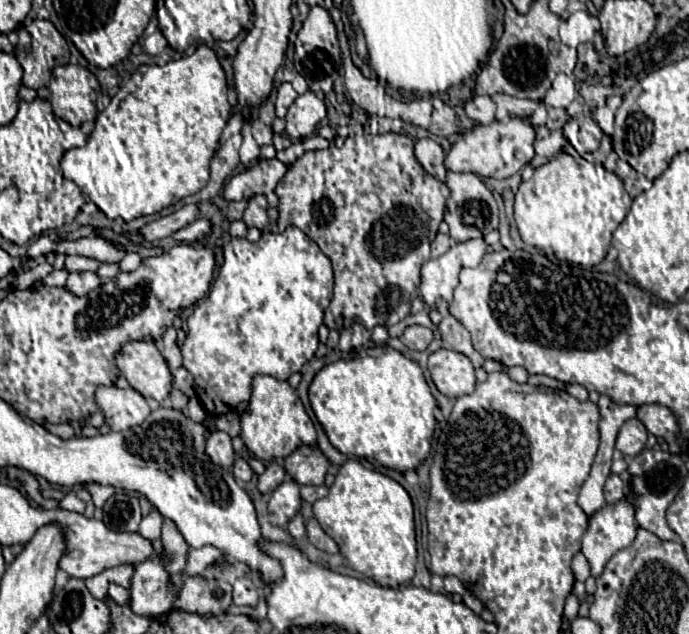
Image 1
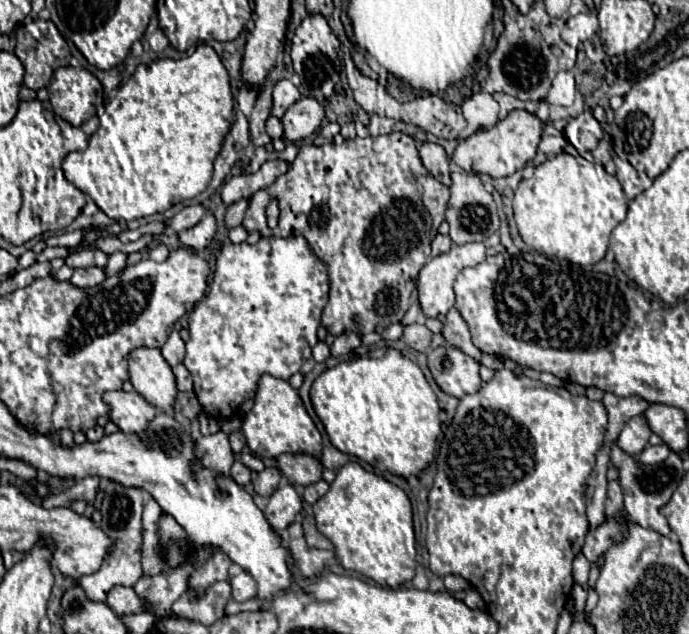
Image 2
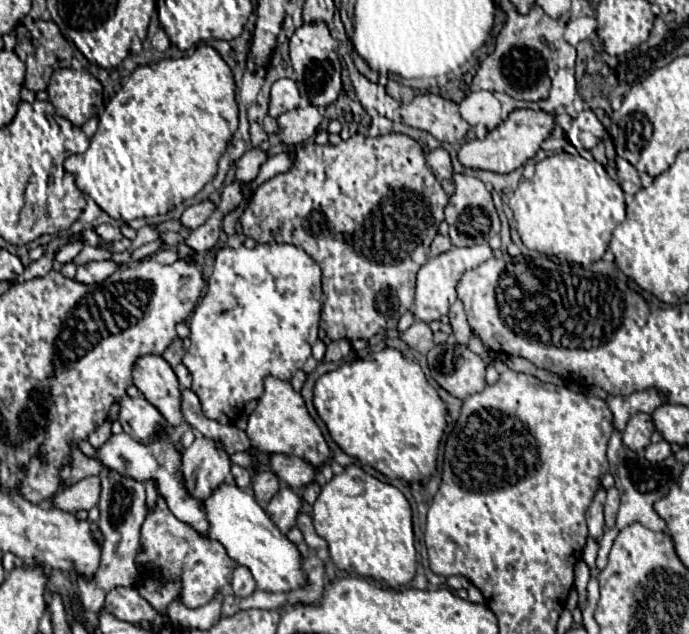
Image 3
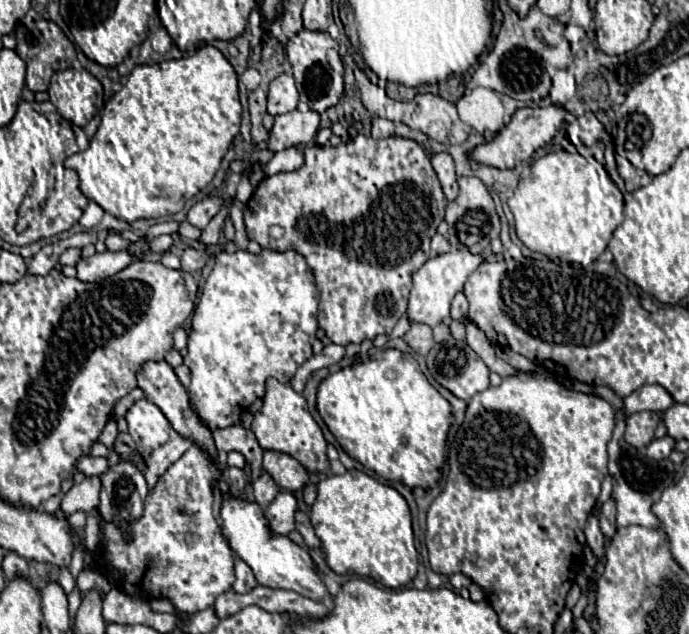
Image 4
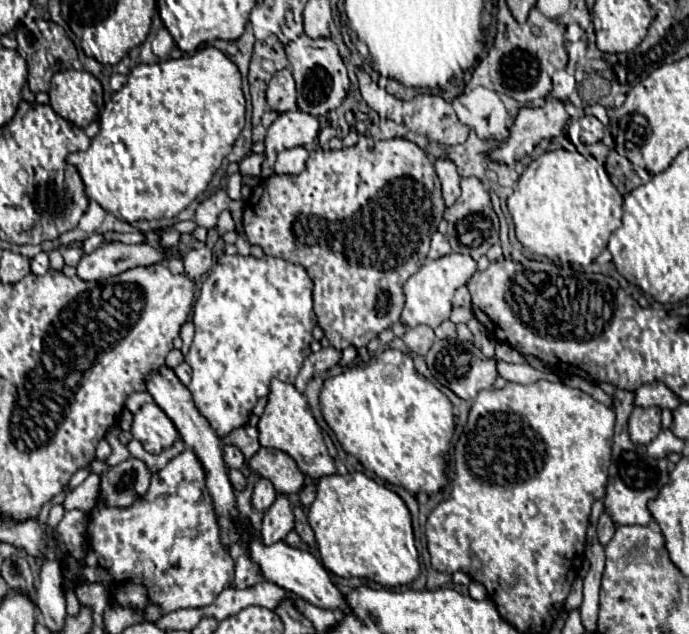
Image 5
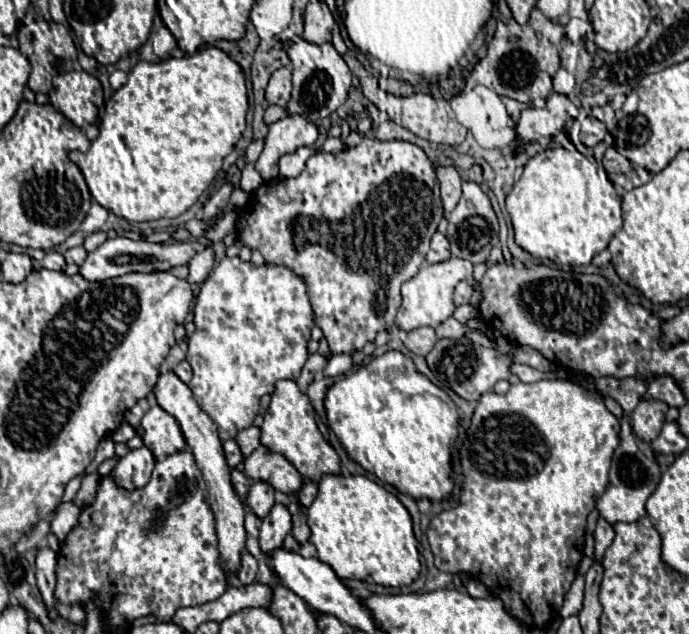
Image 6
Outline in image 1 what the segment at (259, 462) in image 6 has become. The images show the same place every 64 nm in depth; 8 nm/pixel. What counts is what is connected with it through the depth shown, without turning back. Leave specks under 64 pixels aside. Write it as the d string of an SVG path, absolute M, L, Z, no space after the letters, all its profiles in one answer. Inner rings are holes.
M302 446L295 450L282 462L284 470L298 482L298 484L324 484L324 476L330 468L326 456L318 446Z

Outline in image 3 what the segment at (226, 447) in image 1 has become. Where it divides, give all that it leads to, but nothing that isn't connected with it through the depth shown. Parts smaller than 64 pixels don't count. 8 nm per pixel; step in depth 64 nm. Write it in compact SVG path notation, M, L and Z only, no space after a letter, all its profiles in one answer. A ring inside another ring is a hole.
M196 432L196 440L182 454L180 478L190 496L204 502L230 474L230 458L214 440Z

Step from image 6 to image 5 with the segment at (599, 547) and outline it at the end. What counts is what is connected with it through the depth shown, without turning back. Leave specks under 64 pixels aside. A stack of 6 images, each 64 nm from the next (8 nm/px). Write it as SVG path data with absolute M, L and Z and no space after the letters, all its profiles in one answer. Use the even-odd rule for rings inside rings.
M602 512L600 520L598 520L596 530L598 530L598 540L600 540L600 544L602 544L602 546L606 546L606 544L612 540L612 536L614 536L616 524L612 522L612 518L610 518L606 512Z

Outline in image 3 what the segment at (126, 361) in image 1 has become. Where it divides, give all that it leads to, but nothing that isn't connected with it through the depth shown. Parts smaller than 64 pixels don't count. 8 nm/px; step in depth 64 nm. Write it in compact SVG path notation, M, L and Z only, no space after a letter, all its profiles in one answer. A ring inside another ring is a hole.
M142 356L134 364L134 386L146 396L150 404L154 404L168 424L184 426L186 420L182 416L182 392L176 380L174 370L162 356Z

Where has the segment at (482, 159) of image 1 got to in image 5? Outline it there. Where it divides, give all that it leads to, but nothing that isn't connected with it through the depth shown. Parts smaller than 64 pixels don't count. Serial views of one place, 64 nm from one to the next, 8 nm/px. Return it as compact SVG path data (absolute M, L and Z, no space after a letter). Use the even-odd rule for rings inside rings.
M548 100L544 108L522 108L510 128L510 136L504 146L490 152L492 160L512 166L534 150L544 138L554 138L568 122L564 102Z

